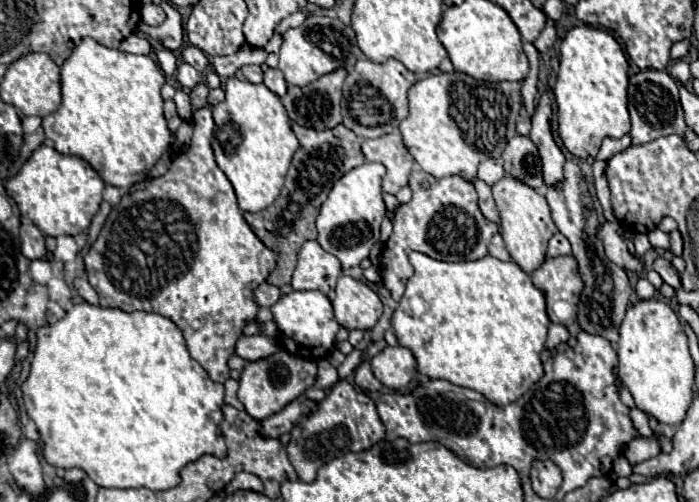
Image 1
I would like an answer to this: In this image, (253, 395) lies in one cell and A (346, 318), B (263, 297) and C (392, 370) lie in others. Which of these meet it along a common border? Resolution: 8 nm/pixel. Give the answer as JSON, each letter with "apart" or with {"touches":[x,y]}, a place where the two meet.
{"A":"apart","B":"apart","C":"apart"}

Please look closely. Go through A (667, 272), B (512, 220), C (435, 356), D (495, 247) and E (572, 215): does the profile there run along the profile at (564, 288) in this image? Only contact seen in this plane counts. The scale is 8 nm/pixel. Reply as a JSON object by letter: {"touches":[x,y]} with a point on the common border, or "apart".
{"A":"apart","B":{"touches":[539,266]},"C":{"touches":[544,297]},"D":"apart","E":{"touches":[581,286]}}

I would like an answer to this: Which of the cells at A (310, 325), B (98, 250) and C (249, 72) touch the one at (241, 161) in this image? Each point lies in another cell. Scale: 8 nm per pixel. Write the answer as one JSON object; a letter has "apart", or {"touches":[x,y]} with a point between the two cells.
{"A":"apart","B":{"touches":[218,165]},"C":{"touches":[250,80]}}

